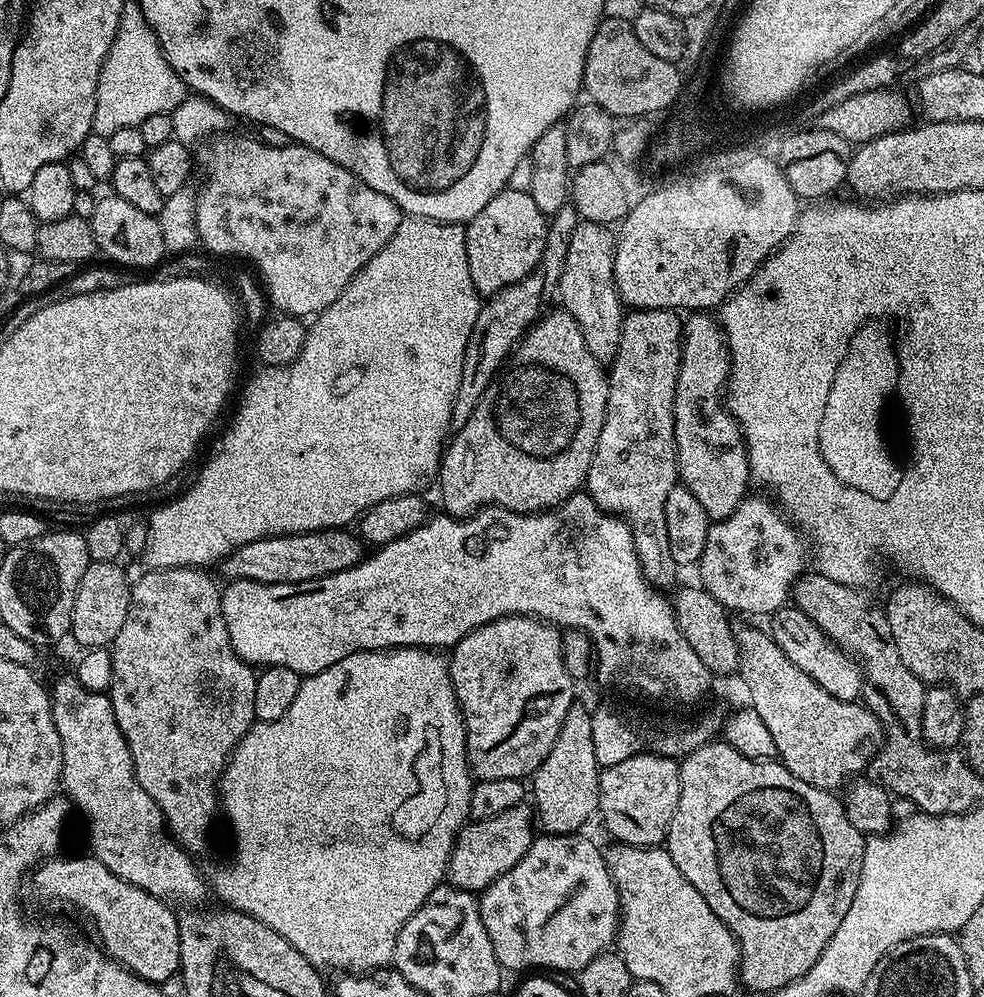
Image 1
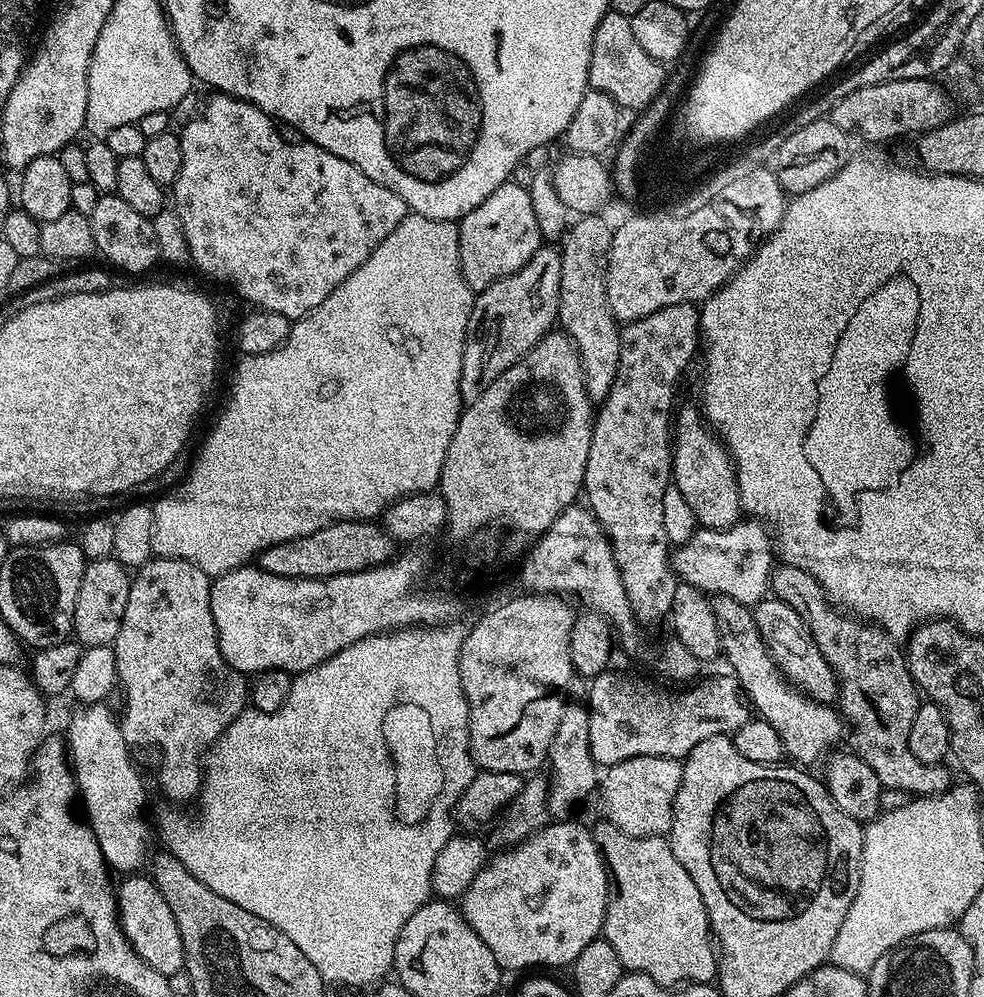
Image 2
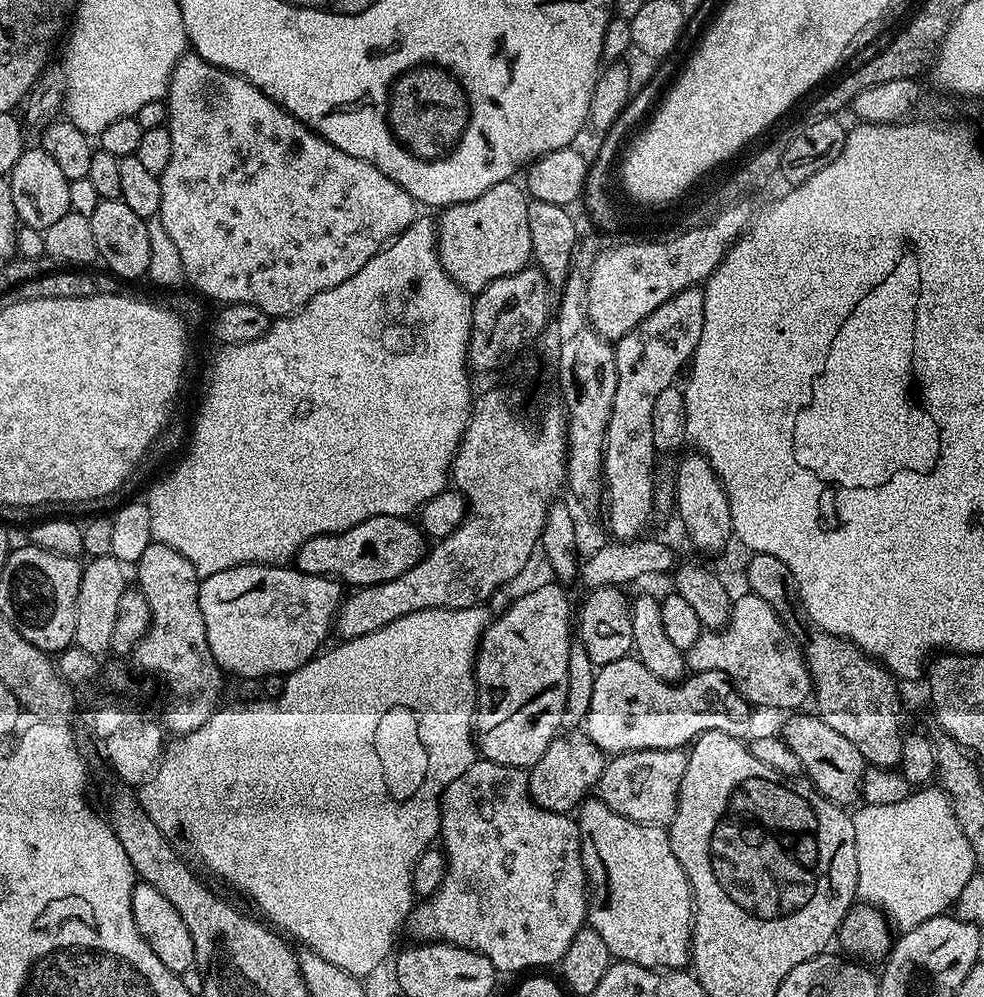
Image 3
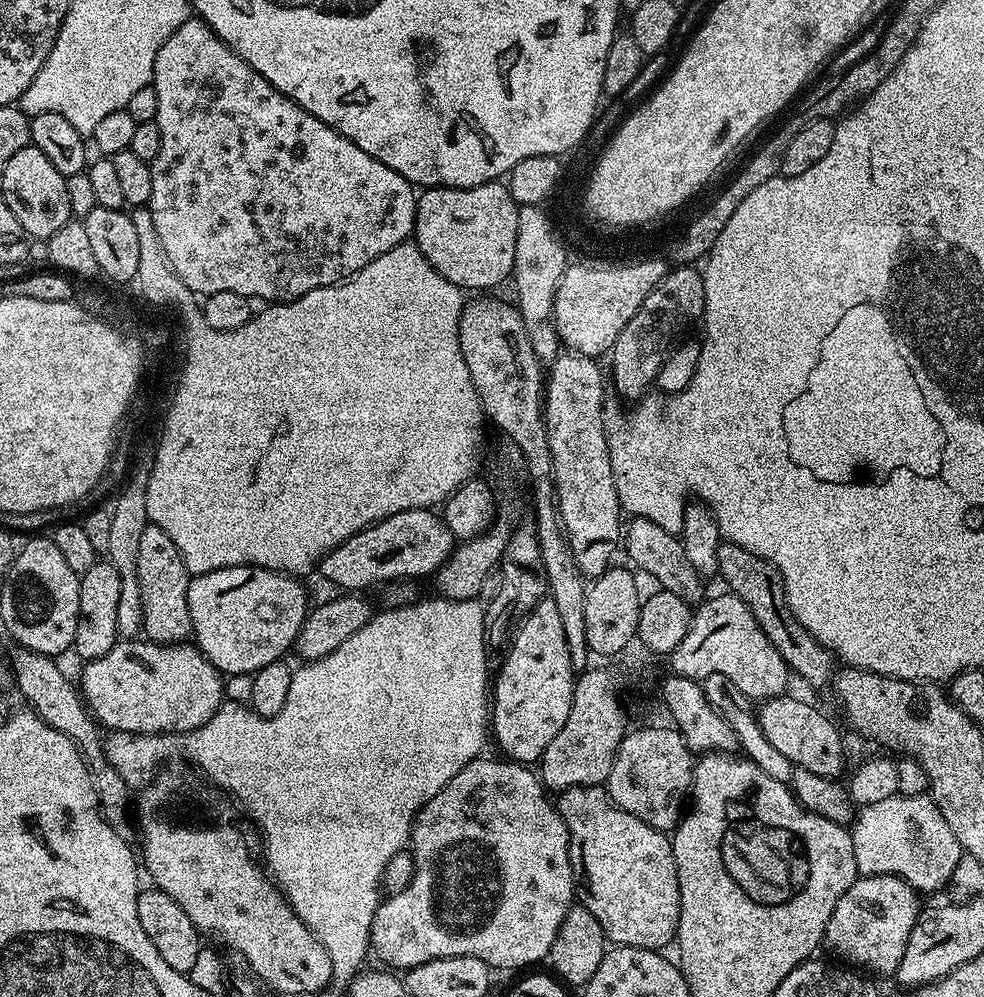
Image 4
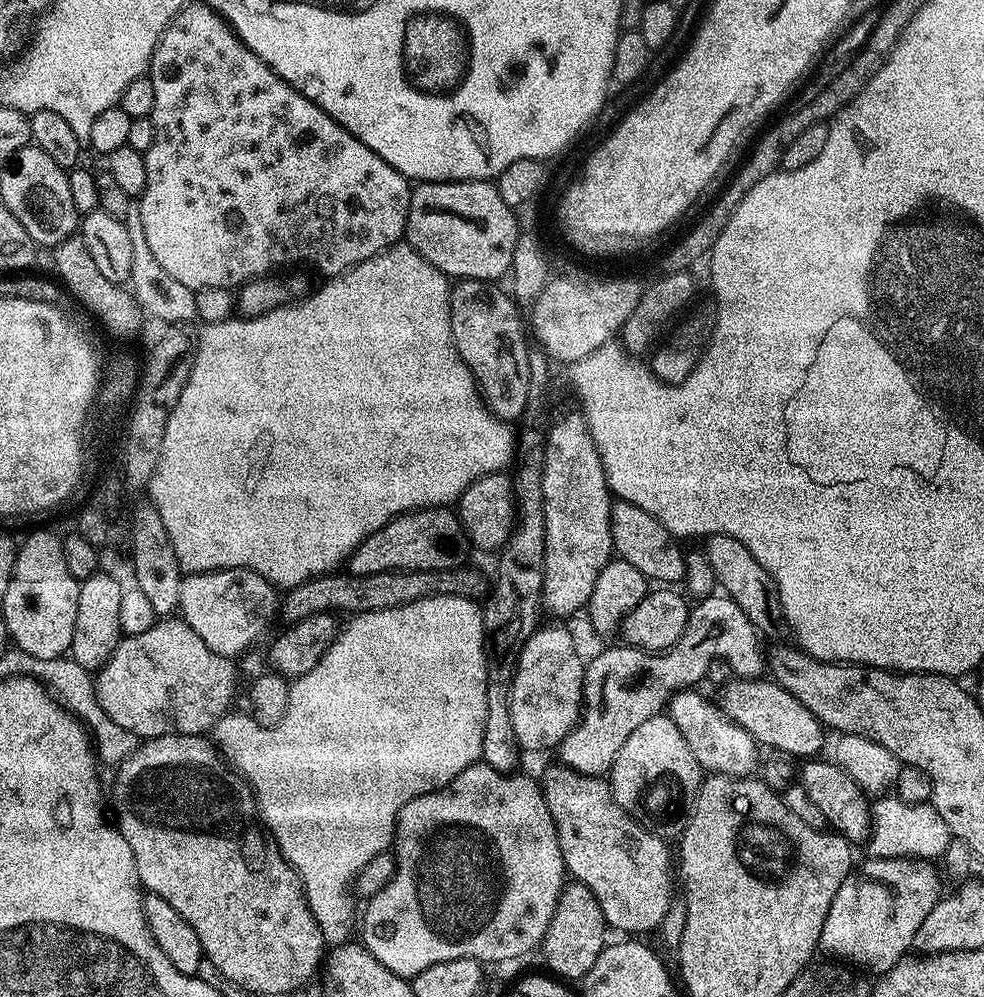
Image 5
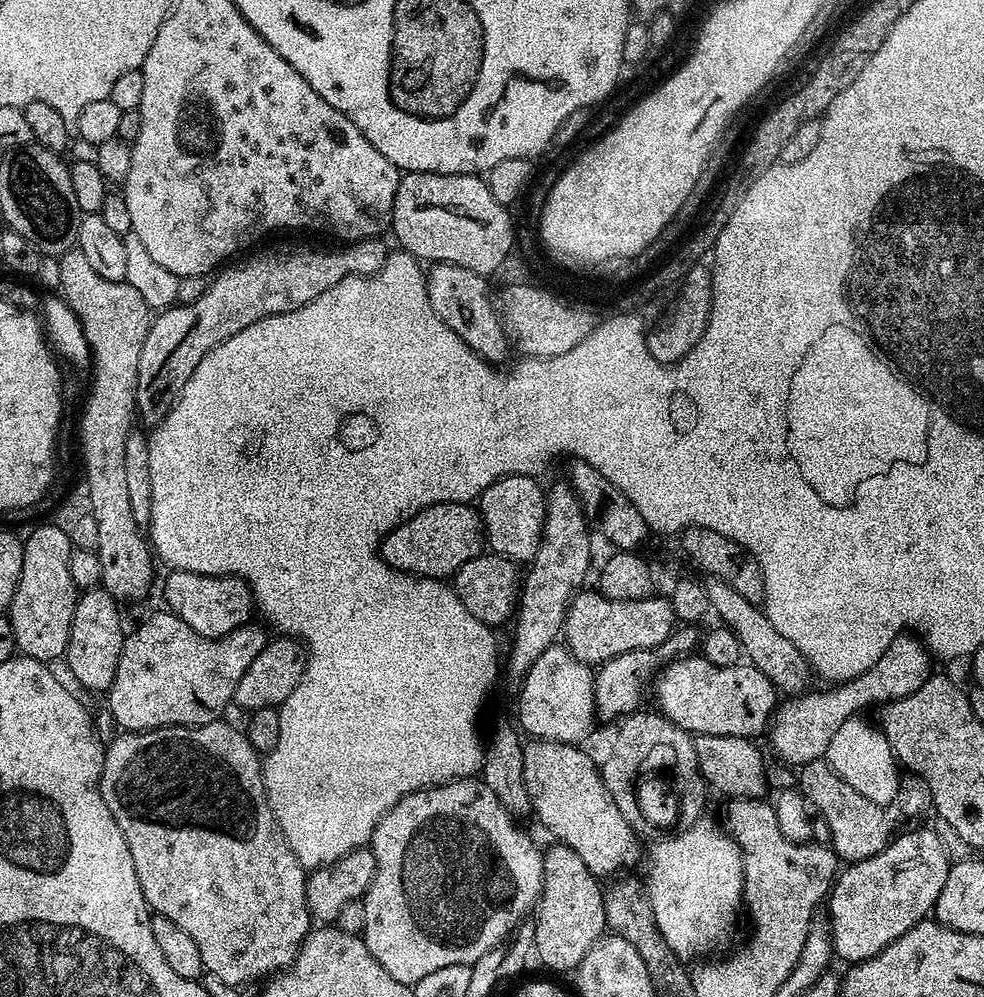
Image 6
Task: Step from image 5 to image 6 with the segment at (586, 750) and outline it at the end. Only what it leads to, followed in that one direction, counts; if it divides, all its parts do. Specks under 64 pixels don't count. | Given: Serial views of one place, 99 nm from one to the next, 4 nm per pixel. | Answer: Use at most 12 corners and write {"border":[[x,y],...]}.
{"border":[[697,629],[673,631],[658,651],[630,650],[595,669],[601,721],[631,714],[662,661],[688,654]]}

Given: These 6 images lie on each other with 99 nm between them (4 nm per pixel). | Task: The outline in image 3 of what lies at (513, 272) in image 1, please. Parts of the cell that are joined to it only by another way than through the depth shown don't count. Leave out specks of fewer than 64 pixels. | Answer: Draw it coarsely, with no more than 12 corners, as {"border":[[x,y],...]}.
{"border":[[512,180],[439,213],[436,252],[469,294],[529,267]]}

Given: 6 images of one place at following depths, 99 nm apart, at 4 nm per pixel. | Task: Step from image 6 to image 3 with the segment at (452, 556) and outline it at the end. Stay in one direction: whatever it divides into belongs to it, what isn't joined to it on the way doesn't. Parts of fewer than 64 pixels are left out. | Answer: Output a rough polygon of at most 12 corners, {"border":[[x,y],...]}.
{"border":[[371,516],[310,538],[299,572],[363,586],[423,560],[426,537],[402,516]]}

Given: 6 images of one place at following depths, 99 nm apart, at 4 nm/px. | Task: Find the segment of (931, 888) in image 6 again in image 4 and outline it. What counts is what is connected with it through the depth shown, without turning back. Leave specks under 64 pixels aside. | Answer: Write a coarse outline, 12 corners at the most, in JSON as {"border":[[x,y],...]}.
{"border":[[897,876],[857,877],[825,947],[895,975],[922,914]]}

